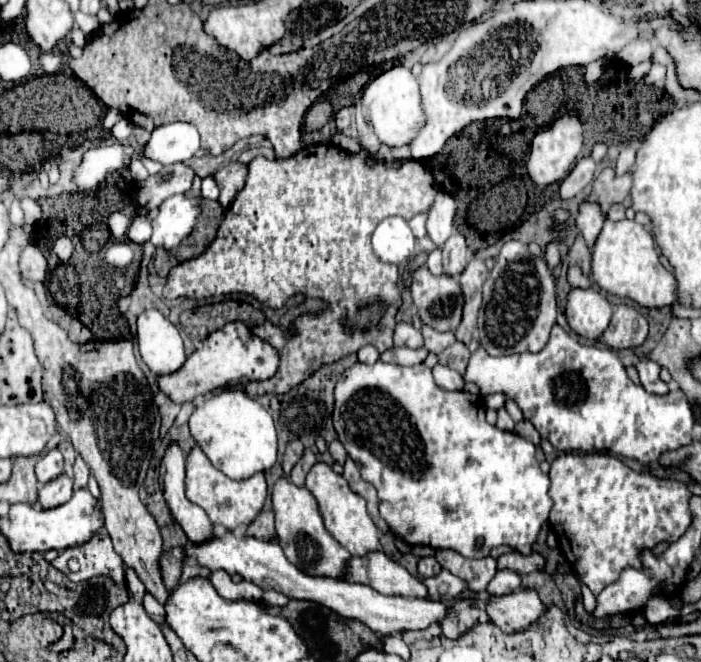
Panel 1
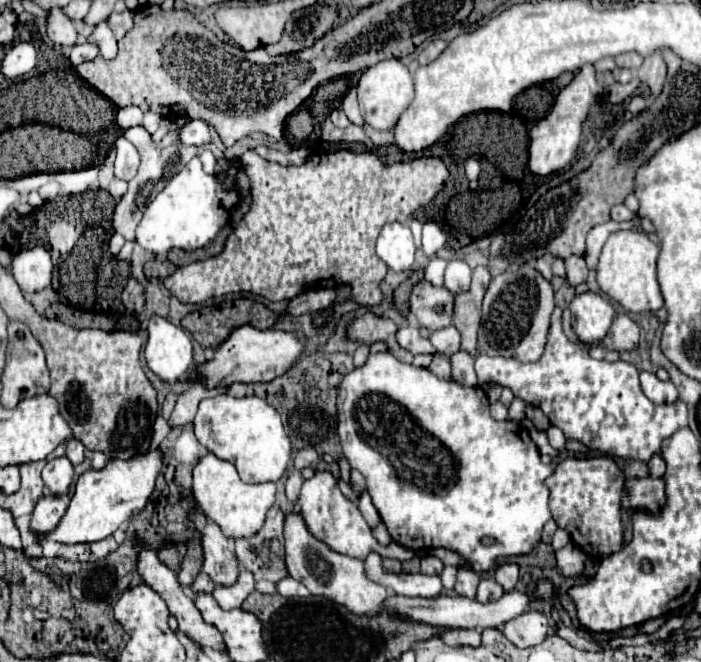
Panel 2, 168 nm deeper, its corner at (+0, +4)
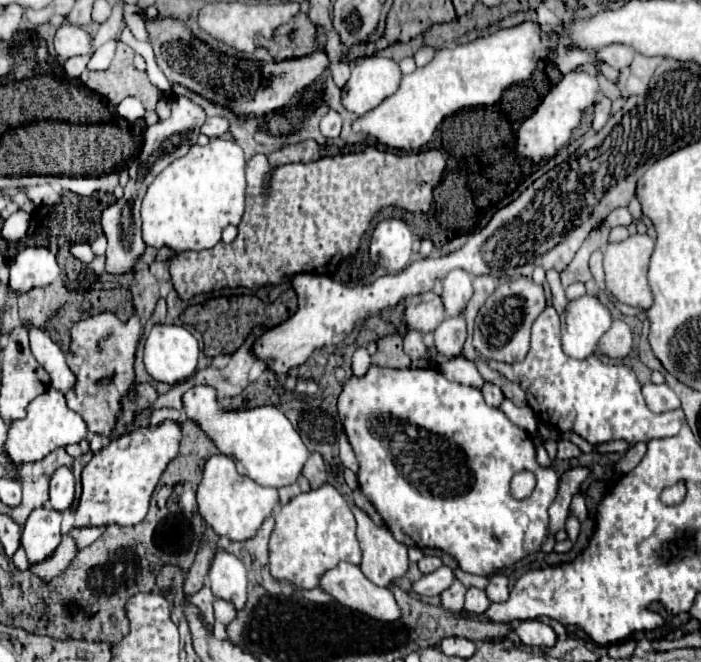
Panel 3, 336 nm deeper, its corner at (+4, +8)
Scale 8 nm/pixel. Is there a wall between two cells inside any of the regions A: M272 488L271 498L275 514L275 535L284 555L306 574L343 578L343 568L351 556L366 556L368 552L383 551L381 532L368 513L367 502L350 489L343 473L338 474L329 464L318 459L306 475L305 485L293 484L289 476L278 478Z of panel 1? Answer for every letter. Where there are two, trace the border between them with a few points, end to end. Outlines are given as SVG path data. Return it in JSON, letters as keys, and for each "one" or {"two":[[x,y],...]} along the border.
{"A":{"two":[[305,485],[317,502],[323,519],[323,526],[351,555]]}}

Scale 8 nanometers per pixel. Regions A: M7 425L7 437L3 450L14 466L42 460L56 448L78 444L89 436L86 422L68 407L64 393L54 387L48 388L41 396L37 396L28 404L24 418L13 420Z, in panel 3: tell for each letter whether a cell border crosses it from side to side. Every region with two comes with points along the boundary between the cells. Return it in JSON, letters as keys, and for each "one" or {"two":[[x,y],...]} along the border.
{"A":"one"}

